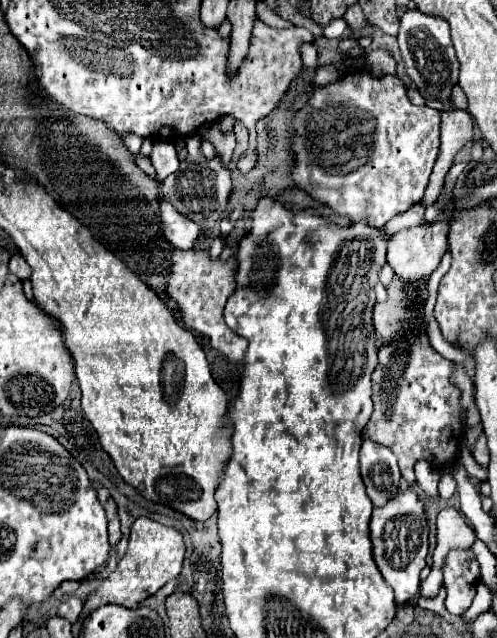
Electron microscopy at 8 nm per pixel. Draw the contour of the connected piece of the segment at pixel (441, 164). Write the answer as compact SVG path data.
M456 109L456 111L442 113L442 147L440 147L440 155L436 159L434 171L430 175L430 183L420 201L422 207L428 207L438 199L446 173L452 167L452 159L454 159L456 151L462 145L466 145L468 141L472 141L472 133L474 133L474 125L466 111Z

